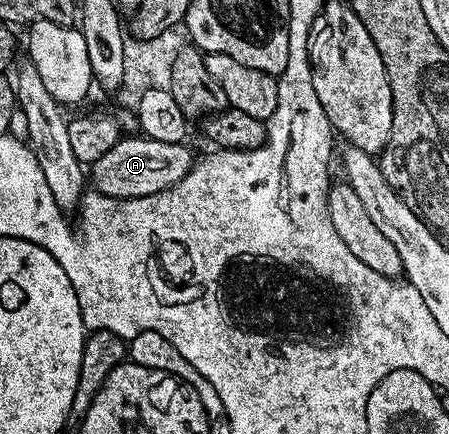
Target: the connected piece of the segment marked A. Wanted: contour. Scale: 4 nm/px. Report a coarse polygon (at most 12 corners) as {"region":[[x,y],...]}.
{"region":[[120,137],[90,163],[110,198],[153,196],[191,171],[190,145]]}

